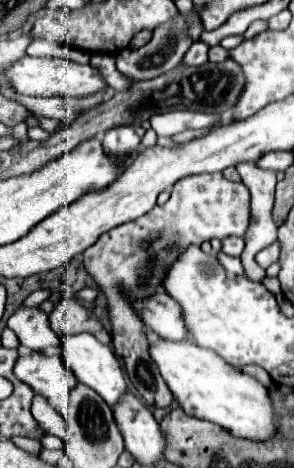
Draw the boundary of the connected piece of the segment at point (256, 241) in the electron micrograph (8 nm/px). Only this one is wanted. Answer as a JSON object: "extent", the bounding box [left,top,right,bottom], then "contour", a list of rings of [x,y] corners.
{"extent":[238,164,278,262],"contour":[[[240,164],[238,174],[250,190],[250,226],[246,230],[246,248],[240,256],[242,262],[254,262],[258,250],[270,246],[276,240],[278,226],[272,220],[276,172],[260,170],[256,164]]]}

